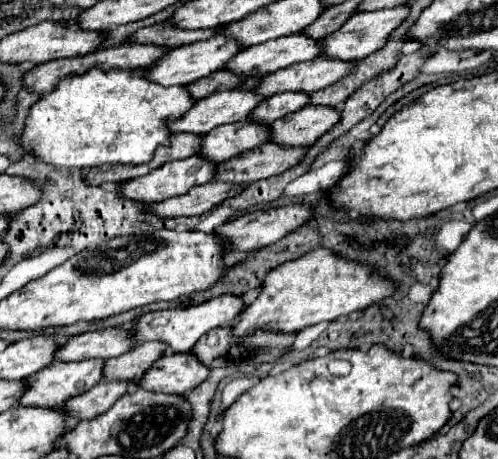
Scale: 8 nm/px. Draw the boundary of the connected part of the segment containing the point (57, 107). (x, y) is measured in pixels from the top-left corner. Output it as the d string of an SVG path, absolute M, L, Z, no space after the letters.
M91 68L73 80L63 80L55 92L41 96L37 104L31 106L27 116L27 126L21 136L23 146L41 162L67 168L95 168L101 164L143 164L153 160L159 146L171 146L169 124L179 120L191 106L195 98L185 86L161 86L151 82L143 70L101 70Z

